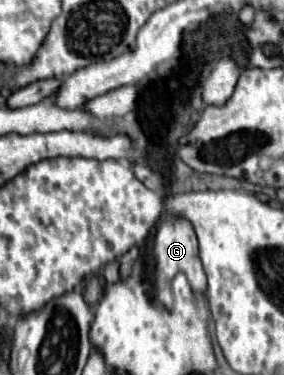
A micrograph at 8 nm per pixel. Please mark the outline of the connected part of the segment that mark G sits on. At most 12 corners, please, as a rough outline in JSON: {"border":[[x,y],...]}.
{"border":[[168,218],[154,236],[156,298],[172,308],[170,280],[186,274],[196,298],[206,274],[192,224]]}

